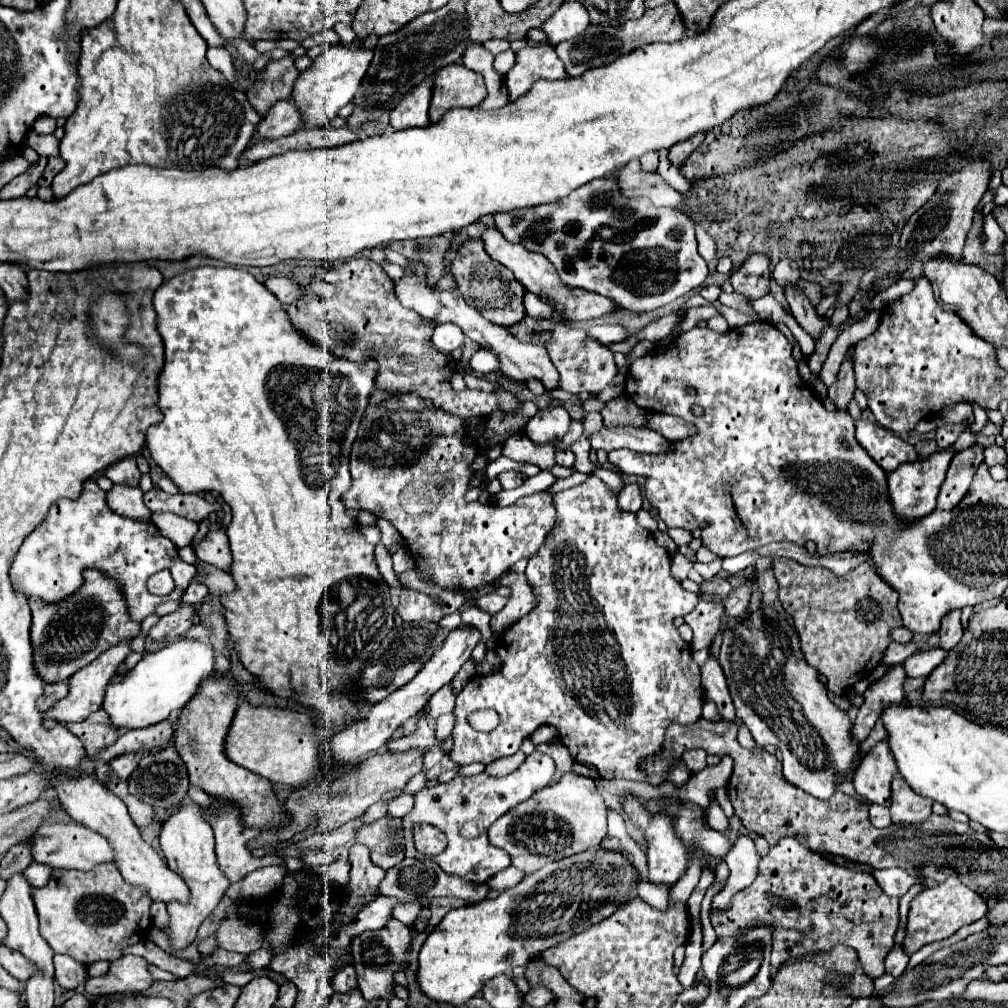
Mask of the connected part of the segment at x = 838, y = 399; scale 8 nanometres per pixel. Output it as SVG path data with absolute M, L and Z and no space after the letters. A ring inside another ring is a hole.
M847 355L843 359L843 365L839 367L839 377L835 385L829 387L829 399L837 405L839 411L847 409L847 403L853 399L855 391L855 375L853 375L853 359Z

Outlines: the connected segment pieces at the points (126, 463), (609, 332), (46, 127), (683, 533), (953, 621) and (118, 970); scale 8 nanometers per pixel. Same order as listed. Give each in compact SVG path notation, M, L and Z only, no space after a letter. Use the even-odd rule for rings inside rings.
M127 457L123 461L117 461L115 465L107 467L103 473L107 479L111 479L113 483L123 483L123 485L139 485L141 473L135 465L135 457Z
M603 323L603 325L593 325L587 333L587 339L593 339L601 345L611 345L611 343L619 343L619 341L625 341L629 337L629 329L625 329L623 325L609 325L609 323Z
M47 115L39 117L39 119L35 121L35 125L33 125L33 131L41 133L41 135L53 133L53 131L55 131L55 119L51 119L51 117L47 117Z
M667 529L667 533L677 543L677 547L687 547L687 543L691 541L691 533L687 529Z
M953 609L951 613L947 613L947 617L943 617L941 629L939 629L939 637L941 637L941 649L951 651L963 635L963 627L961 627L961 609Z
M135 955L119 957L111 963L107 975L89 977L85 991L91 995L113 995L113 993L139 993L153 983L147 969L147 961Z

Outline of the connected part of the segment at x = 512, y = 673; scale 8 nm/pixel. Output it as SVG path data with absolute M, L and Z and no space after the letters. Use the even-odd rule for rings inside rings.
M591 475L583 485L577 485L577 487L571 487L567 491L555 493L553 495L553 505L555 505L555 511L557 511L557 525L553 525L551 533L547 533L547 541L543 543L543 549L539 549L539 553L529 559L529 565L527 565L527 571L525 571L529 583L535 589L535 595L539 597L539 605L535 609L531 609L525 617L521 617L509 631L505 631L499 637L499 643L497 643L495 651L503 661L501 669L497 673L489 675L489 677L473 677L463 687L463 691L457 695L457 705L455 705L457 723L455 723L455 729L453 729L453 749L451 749L449 757L459 765L467 765L467 763L473 763L473 761L489 763L493 759L513 755L515 751L519 751L521 743L525 739L529 739L531 733L537 727L553 725L559 731L561 741L567 745L567 749L571 751L575 761L579 761L579 763L583 761L587 765L593 765L599 771L599 775L605 777L605 779L629 779L629 781L645 781L647 783L647 773L641 769L641 763L643 763L645 757L651 757L651 755L655 755L663 749L665 729L671 723L691 725L701 717L703 689L701 689L699 665L691 659L691 645L681 639L679 631L673 625L675 617L685 615L685 613L695 609L699 597L695 593L685 591L671 577L671 571L669 571L671 557L669 557L669 553L663 547L659 547L655 543L653 535L637 523L635 515L629 515L629 513L625 515L617 507L617 493L613 493L599 477ZM605 703L611 703L615 709L605 709ZM477 709L495 709L501 715L501 723L497 725L497 729L493 729L489 733L473 731L471 725L467 723L467 715L477 711Z

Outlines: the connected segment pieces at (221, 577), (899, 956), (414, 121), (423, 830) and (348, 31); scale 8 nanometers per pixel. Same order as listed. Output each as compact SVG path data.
M195 561L195 567L197 567L199 575L205 575L203 583L207 585L207 589L211 593L221 595L221 593L231 593L233 591L233 579L231 579L229 573L223 573L223 571L219 571L213 565L207 565L203 561Z
M895 943L893 951L891 951L891 953L887 955L887 959L885 959L885 969L887 969L887 973L893 975L893 977L899 977L899 975L905 971L907 963L909 963L909 955L903 951L903 945L901 945L901 943Z
M427 77L419 85L415 85L409 93L403 95L399 105L391 111L391 127L395 131L403 131L409 127L427 127L429 125L429 101L431 101L433 77Z
M419 823L413 827L413 843L423 855L439 855L447 847L447 837L433 825Z
M338 23L334 25L333 29L337 33L337 35L339 35L339 39L341 39L341 41L347 41L347 43L351 43L351 41L355 41L355 39L357 38L351 25Z

